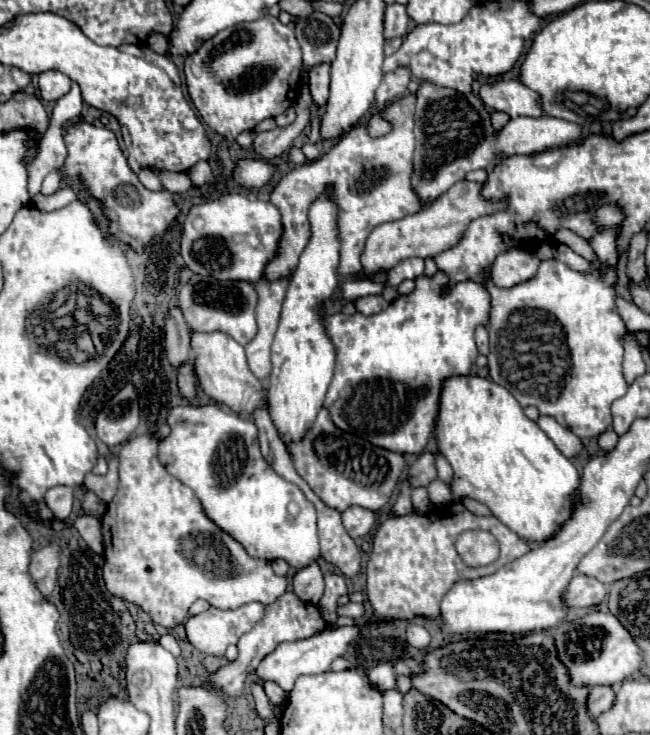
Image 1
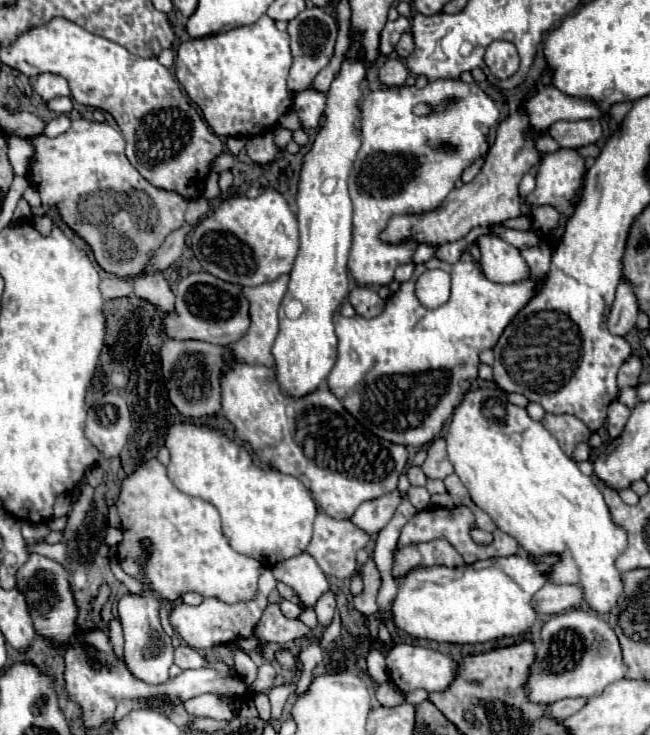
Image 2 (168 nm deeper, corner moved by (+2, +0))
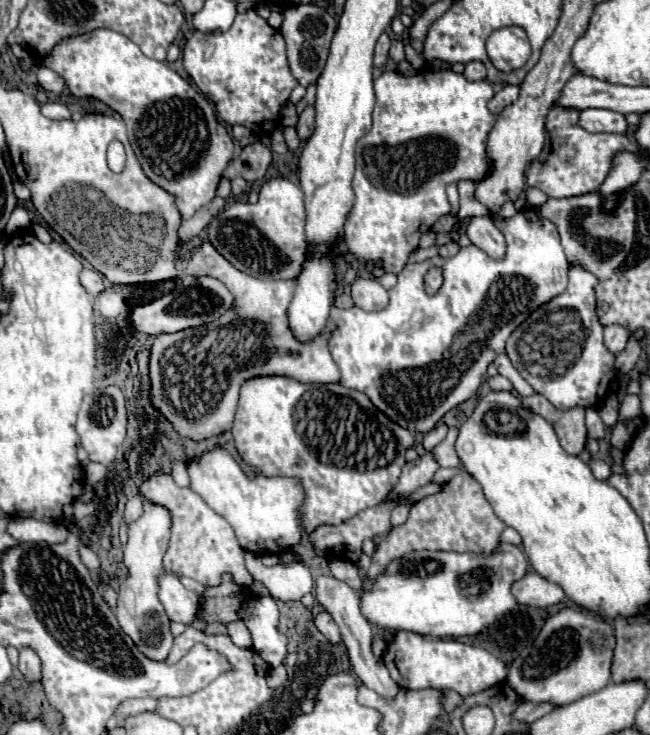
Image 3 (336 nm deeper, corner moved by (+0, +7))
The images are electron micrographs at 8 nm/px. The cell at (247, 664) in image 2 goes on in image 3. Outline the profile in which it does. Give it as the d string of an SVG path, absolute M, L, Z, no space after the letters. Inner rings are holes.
M232 621L226 625L226 635L232 639L232 643L236 647L242 649L250 649L252 647L252 635L248 631L248 627L244 625L244 621Z

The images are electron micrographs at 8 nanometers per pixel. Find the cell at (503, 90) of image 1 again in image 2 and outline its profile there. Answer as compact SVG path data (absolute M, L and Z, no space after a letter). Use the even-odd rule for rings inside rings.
M538 86L536 94L526 102L532 128L540 134L536 146L542 154L552 154L560 150L560 144L548 134L550 126L558 120L588 120L600 118L602 110L594 100L582 100L568 96L554 86Z

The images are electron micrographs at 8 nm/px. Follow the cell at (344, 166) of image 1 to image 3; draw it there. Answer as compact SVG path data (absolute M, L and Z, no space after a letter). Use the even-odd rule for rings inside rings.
M444 69L424 71L414 77L384 71L374 81L374 93L376 111L372 115L372 129L360 139L360 145L356 145L356 173L352 181L356 203L344 227L344 241L348 253L362 265L380 263L386 273L398 275L408 263L410 253L418 249L422 231L430 229L440 215L448 213L446 185L460 179L478 181L490 171L486 141L496 121L488 109L494 91L488 81L468 81L462 73Z

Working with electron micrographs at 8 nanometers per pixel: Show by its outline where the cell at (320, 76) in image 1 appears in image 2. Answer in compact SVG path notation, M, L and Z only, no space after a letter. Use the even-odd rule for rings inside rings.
M308 88L294 96L294 110L298 112L304 128L318 128L326 100L324 94Z

